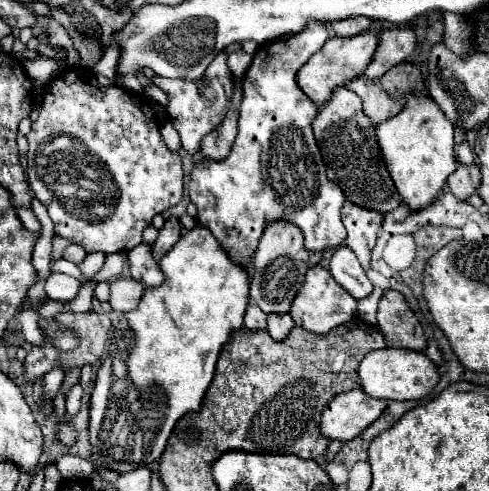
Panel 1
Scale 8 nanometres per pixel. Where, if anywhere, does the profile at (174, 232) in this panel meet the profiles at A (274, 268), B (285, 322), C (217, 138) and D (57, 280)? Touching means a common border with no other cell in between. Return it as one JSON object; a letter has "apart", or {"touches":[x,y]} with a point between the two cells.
{"A":"apart","B":"apart","C":"apart","D":"apart"}

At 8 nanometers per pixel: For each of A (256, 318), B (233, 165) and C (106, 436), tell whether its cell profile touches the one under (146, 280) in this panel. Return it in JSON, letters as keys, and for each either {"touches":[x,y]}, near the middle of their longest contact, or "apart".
{"A":"apart","B":"apart","C":{"touches":[163,278]}}

